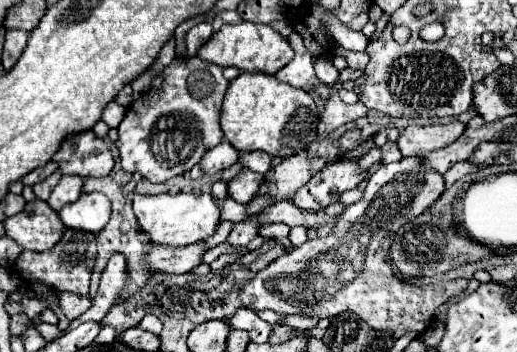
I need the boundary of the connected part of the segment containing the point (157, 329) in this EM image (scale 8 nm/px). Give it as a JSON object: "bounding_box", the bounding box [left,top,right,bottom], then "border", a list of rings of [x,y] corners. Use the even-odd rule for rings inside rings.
{"bounding_box":[139,314,161,334],"border":[[[147,314],[143,320],[141,320],[141,324],[139,324],[143,330],[149,330],[149,332],[153,332],[153,334],[161,334],[161,320],[155,316],[155,314]]]}

